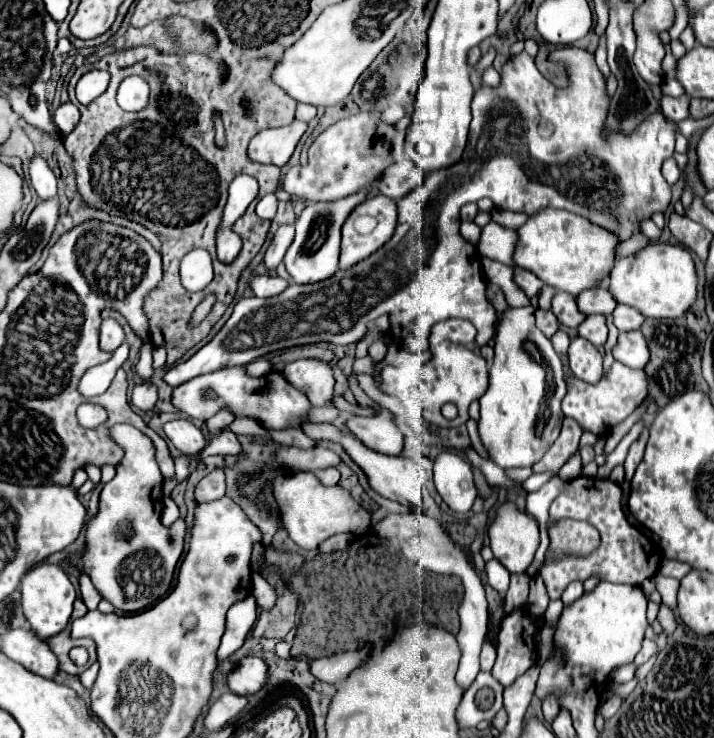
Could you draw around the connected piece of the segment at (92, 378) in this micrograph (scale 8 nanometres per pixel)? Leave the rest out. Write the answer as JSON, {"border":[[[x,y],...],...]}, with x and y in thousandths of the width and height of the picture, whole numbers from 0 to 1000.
{"border":[[[174,462],[174,465],[160,476],[160,481],[157,481],[157,486],[154,486],[151,492],[137,495],[137,497],[129,497],[129,500],[123,500],[123,503],[118,505],[118,511],[112,514],[112,533],[115,533],[118,538],[143,535],[143,533],[154,524],[154,519],[157,519],[165,497],[176,489],[176,484],[179,484],[179,465]]]}

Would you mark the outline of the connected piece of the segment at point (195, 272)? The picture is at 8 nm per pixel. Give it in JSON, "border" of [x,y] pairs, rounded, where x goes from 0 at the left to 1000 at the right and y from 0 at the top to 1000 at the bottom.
{"border":[[[272,337],[252,356],[255,386],[263,394],[283,394],[297,381],[297,351],[289,337]]]}

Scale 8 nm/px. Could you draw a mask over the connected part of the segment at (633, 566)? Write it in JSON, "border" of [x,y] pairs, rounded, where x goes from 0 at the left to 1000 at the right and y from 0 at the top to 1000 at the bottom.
{"border":[[[807,646],[798,654],[793,654],[790,665],[776,676],[770,687],[770,709],[784,701],[812,703],[824,706],[832,714],[840,717],[843,736],[840,741],[824,752],[824,755],[790,755],[784,760],[770,760],[765,768],[756,771],[756,782],[765,790],[770,812],[784,812],[787,801],[801,787],[818,787],[829,776],[840,779],[843,787],[854,790],[877,790],[877,793],[899,793],[902,785],[916,782],[922,774],[922,747],[919,738],[910,736],[910,730],[896,722],[891,714],[885,714],[871,690],[868,690],[868,660],[857,654],[854,649],[826,649],[826,646]]]}

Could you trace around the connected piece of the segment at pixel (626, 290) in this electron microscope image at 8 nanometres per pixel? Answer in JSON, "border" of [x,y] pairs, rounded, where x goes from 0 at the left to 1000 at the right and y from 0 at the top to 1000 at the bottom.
{"border":[[[910,329],[891,346],[871,348],[854,367],[854,394],[866,411],[894,419],[902,430],[941,432],[969,419],[978,400],[978,373],[966,340],[955,332]]]}

